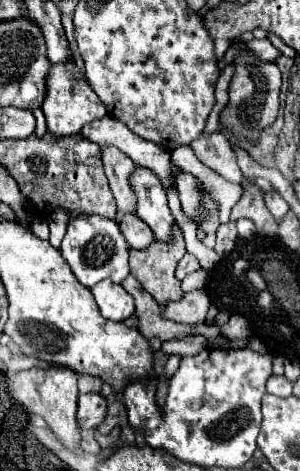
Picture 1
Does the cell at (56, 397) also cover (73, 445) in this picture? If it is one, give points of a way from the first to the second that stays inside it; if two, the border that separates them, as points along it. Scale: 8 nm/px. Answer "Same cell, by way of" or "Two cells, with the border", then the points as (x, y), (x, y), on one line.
Same cell, by way of (57, 419)

